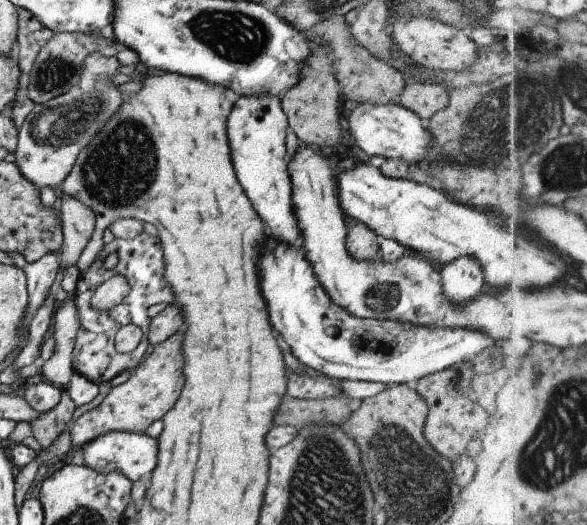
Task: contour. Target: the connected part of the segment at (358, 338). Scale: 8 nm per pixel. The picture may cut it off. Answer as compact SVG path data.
M271 236L265 238L265 246L261 248L257 270L259 270L261 294L267 302L271 324L281 332L283 340L289 344L291 354L297 357L303 367L312 368L317 374L329 378L383 382L389 386L415 382L425 375L441 372L454 365L458 366L459 362L468 360L474 362L479 356L486 354L487 349L496 344L491 337L471 329L424 327L401 321L360 319L351 316L345 309L335 304L325 292L303 248L294 248L285 241L277 242Z

